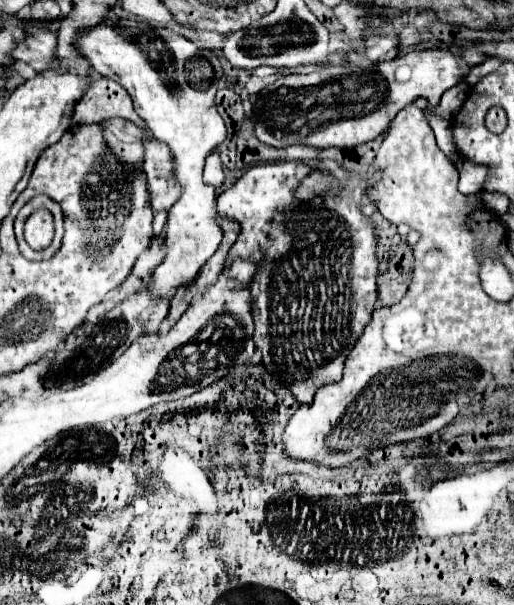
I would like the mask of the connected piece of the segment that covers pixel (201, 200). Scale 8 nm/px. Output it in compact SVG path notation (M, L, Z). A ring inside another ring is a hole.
M121 19L113 25L101 25L85 31L79 37L79 49L89 59L89 63L95 67L97 73L103 77L111 77L121 87L127 89L127 93L133 99L133 107L139 113L139 117L147 123L151 133L171 147L175 155L175 179L181 185L181 199L169 209L169 221L167 221L167 257L153 273L153 283L149 285L151 293L157 297L173 297L177 287L189 285L199 269L207 263L207 259L217 251L221 243L221 229L215 221L215 187L203 183L203 163L205 157L225 141L227 129L223 119L219 117L215 109L215 93L219 89L219 81L223 77L223 65L213 49L199 47L191 41L187 41L183 35L171 31L171 29L155 29L143 21L133 19Z

